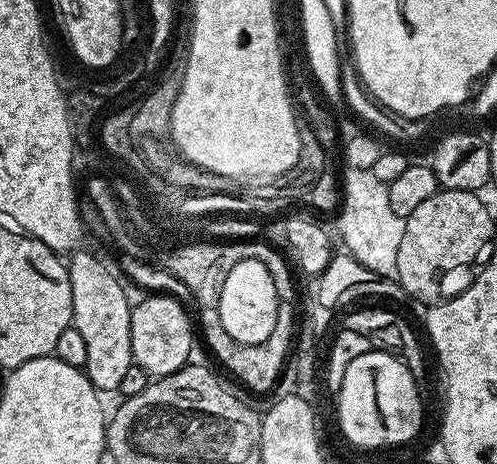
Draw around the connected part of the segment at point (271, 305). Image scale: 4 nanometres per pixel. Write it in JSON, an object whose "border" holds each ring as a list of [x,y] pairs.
{"border":[[[259,256],[245,257],[244,261],[234,264],[221,285],[220,293],[220,322],[230,339],[247,345],[270,339],[278,317],[278,307],[278,292]]]}

